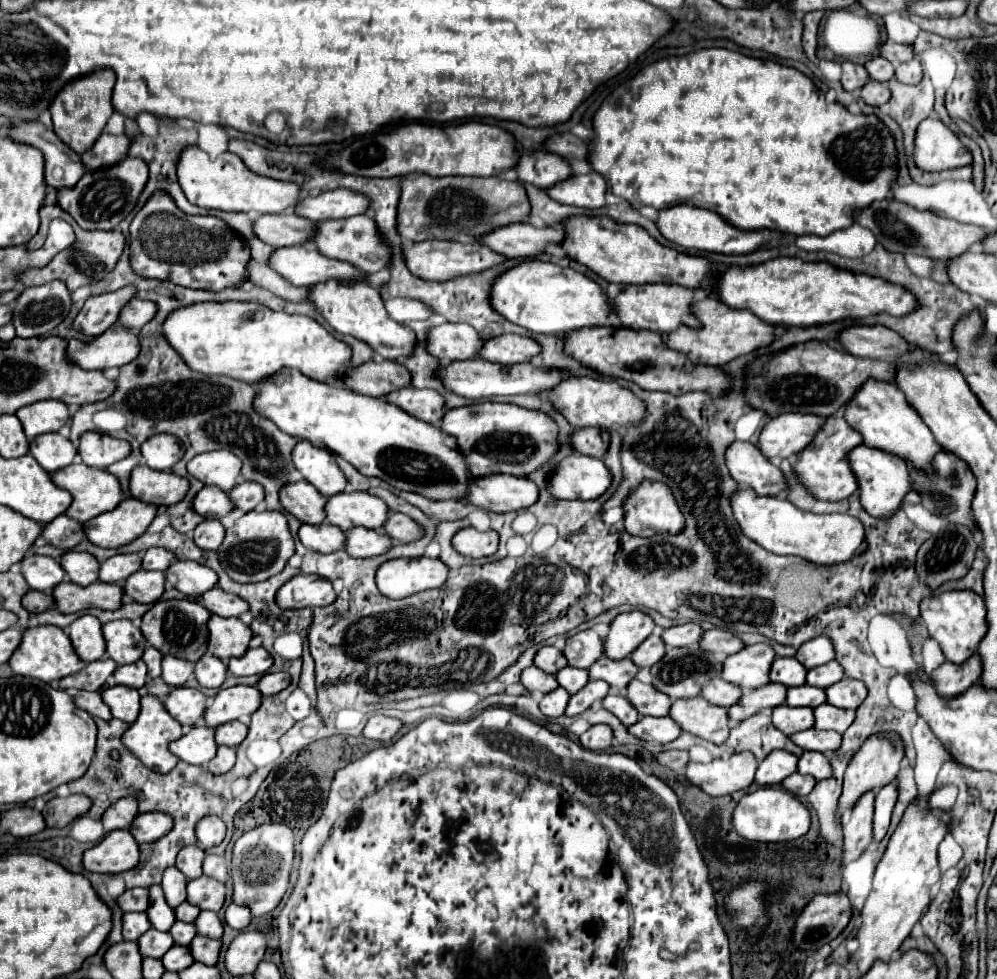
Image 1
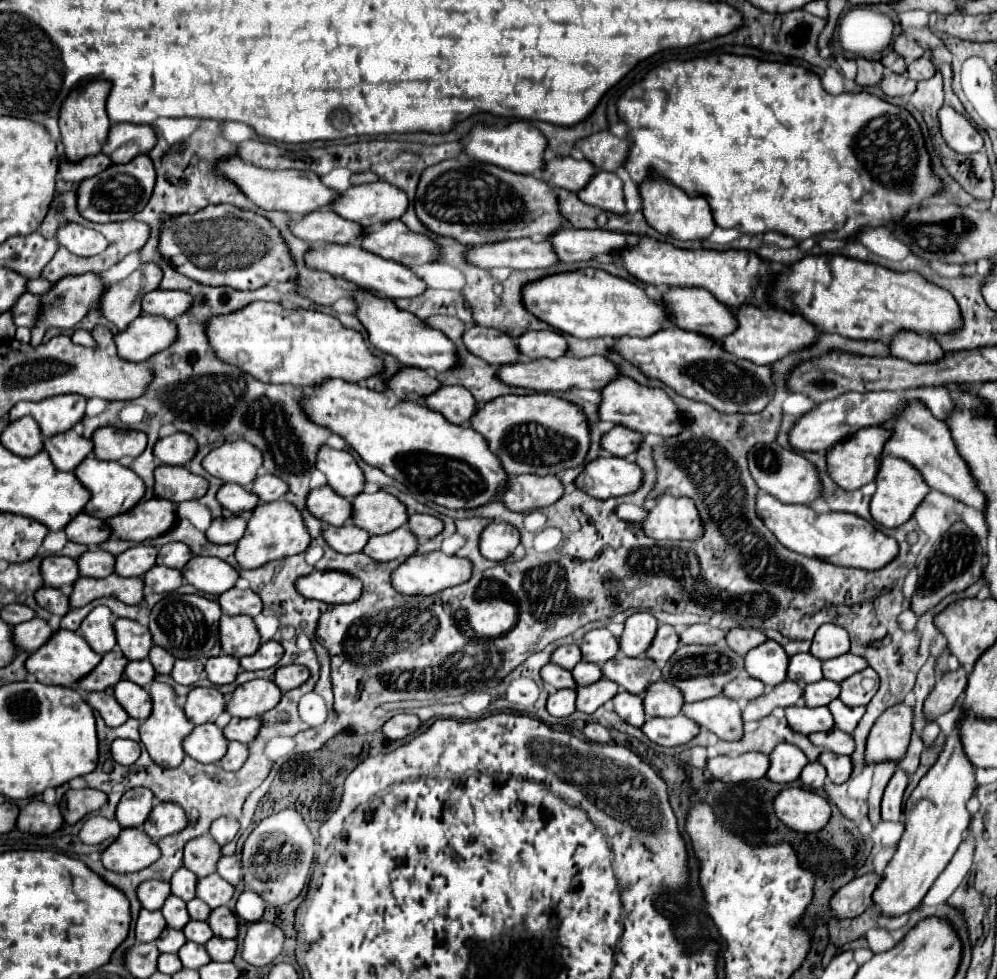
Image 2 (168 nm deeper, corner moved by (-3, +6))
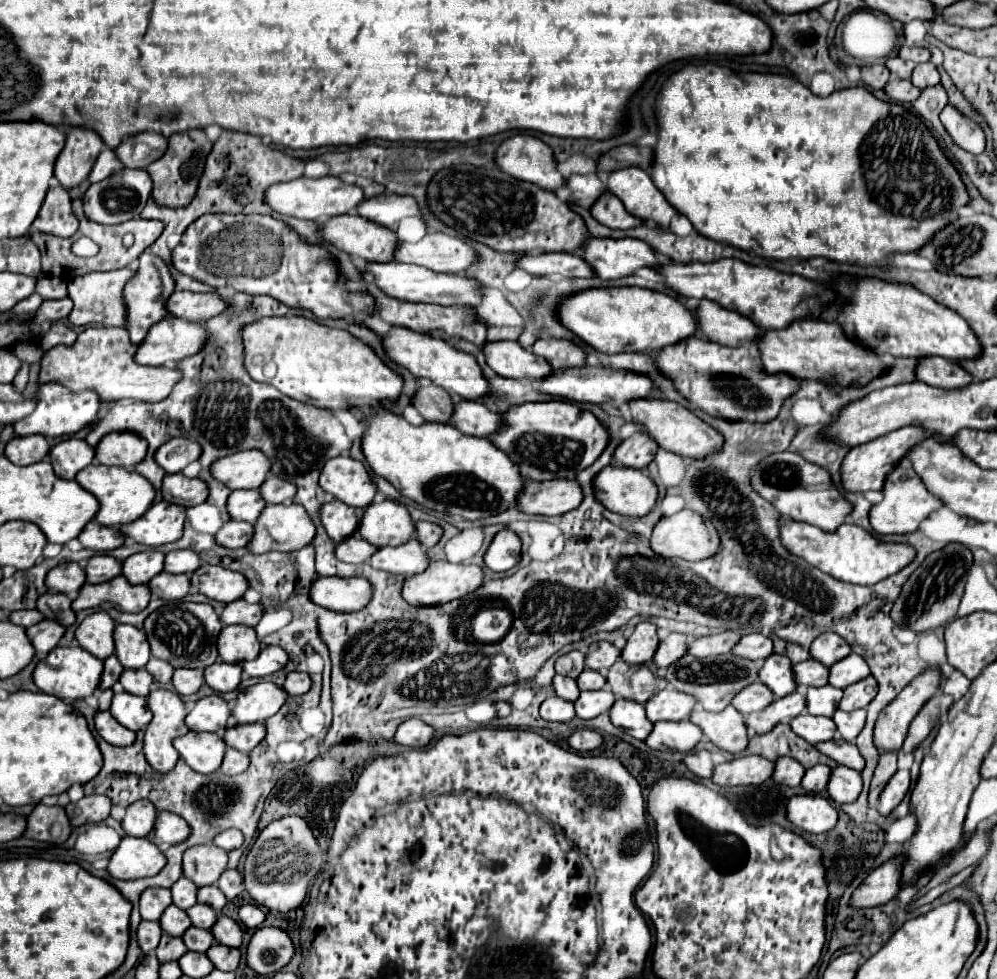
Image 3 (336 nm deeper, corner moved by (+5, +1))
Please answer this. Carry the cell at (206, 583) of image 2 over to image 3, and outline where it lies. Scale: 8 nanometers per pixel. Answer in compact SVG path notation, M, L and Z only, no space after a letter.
M203 564L193 572L191 584L207 598L223 604L241 598L249 588L247 580L239 572L231 572L223 566L209 566L209 564Z

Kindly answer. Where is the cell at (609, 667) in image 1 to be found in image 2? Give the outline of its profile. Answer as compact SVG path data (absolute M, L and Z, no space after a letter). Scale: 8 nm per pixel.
M617 655L603 667L603 677L615 681L629 693L643 695L647 687L661 679L661 671L649 657L625 657Z

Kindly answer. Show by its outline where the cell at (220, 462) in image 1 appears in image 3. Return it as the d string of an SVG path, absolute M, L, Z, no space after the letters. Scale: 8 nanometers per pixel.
M243 450L215 460L209 468L211 476L231 490L259 488L269 472L271 462L261 450Z

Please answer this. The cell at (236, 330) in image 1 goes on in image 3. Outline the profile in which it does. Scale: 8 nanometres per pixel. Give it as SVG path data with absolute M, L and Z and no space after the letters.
M269 316L257 322L245 324L241 328L243 338L243 366L255 382L265 382L275 386L281 394L323 406L329 410L345 410L351 406L379 404L383 398L397 398L403 386L399 374L389 370L375 352L363 344L359 338L351 336L347 330L329 328L321 322L309 320L305 316Z

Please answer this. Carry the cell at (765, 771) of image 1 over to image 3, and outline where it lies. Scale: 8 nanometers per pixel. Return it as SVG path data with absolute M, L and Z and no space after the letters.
M781 756L779 760L775 760L775 770L771 778L783 786L799 786L803 774L805 774L805 768L797 760Z

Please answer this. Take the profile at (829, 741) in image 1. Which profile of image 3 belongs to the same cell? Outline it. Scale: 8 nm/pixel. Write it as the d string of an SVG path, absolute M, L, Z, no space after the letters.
M833 738L833 740L827 740L827 742L819 742L815 746L819 752L823 752L825 756L833 758L837 764L843 764L843 766L849 766L853 770L863 770L863 758L857 750L855 744L849 744L847 740L841 740L841 738Z

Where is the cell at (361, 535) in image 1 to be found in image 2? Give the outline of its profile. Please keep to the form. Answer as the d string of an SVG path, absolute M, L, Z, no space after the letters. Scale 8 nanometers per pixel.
M403 525L393 533L371 537L363 551L375 561L393 561L393 559L407 559L415 555L417 547L419 547L417 537L411 533L407 525Z

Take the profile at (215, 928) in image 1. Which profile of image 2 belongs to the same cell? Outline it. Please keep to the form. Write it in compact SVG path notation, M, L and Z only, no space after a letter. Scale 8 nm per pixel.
M219 907L211 911L209 927L217 937L235 939L239 933L239 917L233 911L229 911L229 907Z

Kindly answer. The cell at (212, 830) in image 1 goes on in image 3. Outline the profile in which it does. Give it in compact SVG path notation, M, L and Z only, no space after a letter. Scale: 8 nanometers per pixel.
M229 828L229 830L219 832L219 834L213 838L213 844L229 852L229 850L235 850L235 848L239 848L239 846L243 844L243 834L241 834L239 830L235 830L235 828Z

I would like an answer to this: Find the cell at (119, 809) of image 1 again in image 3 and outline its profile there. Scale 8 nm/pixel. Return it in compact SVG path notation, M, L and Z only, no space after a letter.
M137 800L127 806L125 818L121 820L121 828L125 830L127 836L147 836L153 828L155 822L155 806L149 800Z

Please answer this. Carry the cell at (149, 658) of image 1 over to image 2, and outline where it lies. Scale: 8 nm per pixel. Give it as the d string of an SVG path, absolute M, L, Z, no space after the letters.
M153 645L151 653L149 653L149 661L151 661L151 665L155 667L157 673L161 673L161 675L169 675L171 669L173 669L175 657L171 657L167 651L163 651L163 647Z

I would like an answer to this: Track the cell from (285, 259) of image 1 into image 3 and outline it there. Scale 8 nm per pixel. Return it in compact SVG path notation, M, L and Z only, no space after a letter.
M369 262L365 266L363 274L371 274L373 282L379 286L379 290L391 298L397 298L397 300L433 302L433 304L441 304L441 306L451 306L451 304L479 306L479 302L481 302L481 286L467 276L437 274L437 272L431 272L423 266L401 264L401 262Z

